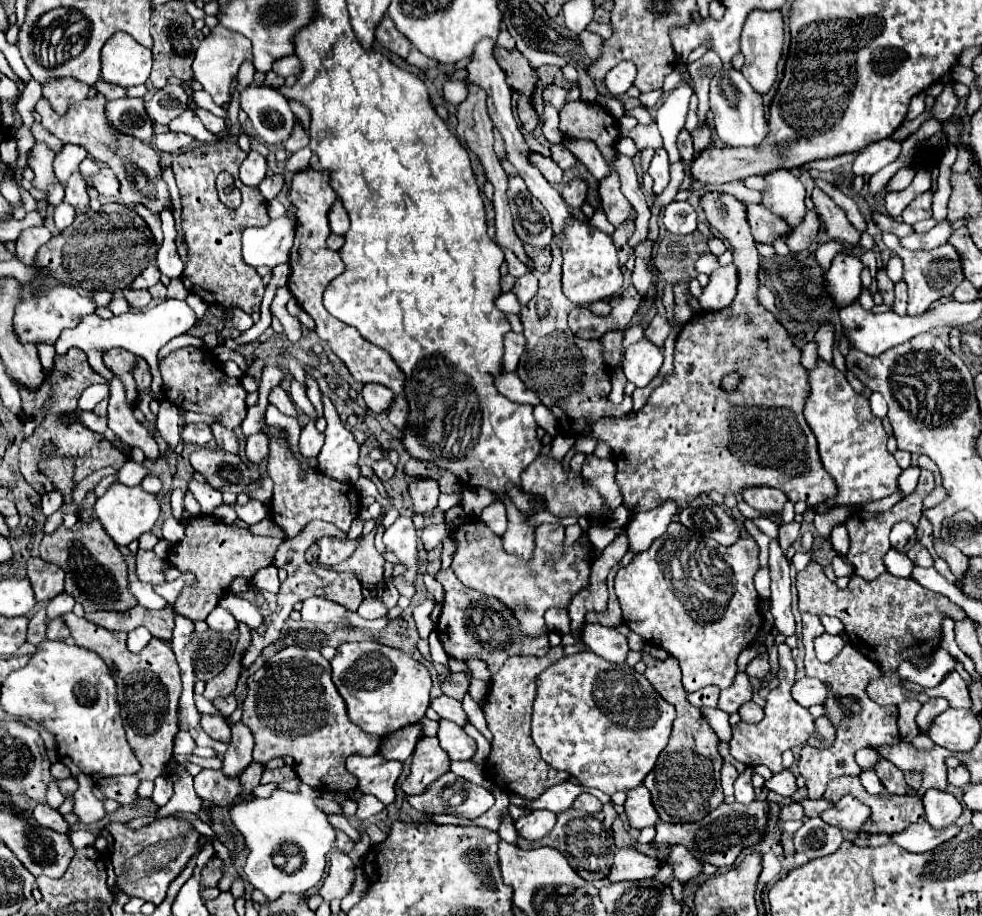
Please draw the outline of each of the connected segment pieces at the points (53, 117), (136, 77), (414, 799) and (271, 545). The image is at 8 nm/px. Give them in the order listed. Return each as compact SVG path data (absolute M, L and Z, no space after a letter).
M95 94L93 98L85 98L77 104L73 104L65 116L59 116L59 114L53 112L51 104L45 98L41 98L37 102L35 110L41 114L41 124L51 134L61 138L63 142L83 146L97 162L107 164L115 172L117 180L121 182L121 204L125 204L129 208L133 208L137 204L143 204L145 208L149 208L157 216L163 210L173 212L175 208L171 204L167 184L161 178L159 154L149 144L145 144L145 142L141 142L133 136L123 136L117 130L113 130L107 124L107 118L105 118L105 102L107 100L103 100L101 94Z
M125 32L113 34L101 50L101 78L123 88L145 84L151 64L151 50Z
M447 772L423 794L407 796L407 802L413 808L429 814L455 814L473 820L485 814L493 806L495 798L487 788L471 784L469 780Z
M193 516L187 522L183 522L185 536L177 544L169 548L167 562L175 566L181 572L193 572L195 584L187 584L179 600L175 604L175 612L187 616L189 620L205 620L207 614L217 606L217 602L227 594L231 582L237 576L253 578L257 570L267 568L273 564L273 556L283 540L279 538L267 538L267 536L255 536L247 528L239 526L227 526L225 522L217 520L215 516Z

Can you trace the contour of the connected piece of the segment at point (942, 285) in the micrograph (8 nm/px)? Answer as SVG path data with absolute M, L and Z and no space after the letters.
M883 232L883 242L889 250L893 250L903 260L903 280L909 288L907 314L911 314L911 316L923 314L941 296L951 296L953 290L957 288L957 284L963 280L959 254L949 244L943 244L943 246L929 250L929 252L911 252L911 250L905 250L899 244L899 238L895 234L889 234L889 232Z

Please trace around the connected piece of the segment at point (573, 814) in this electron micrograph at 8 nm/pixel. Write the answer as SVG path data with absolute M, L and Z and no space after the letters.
M603 804L599 812L583 812L583 810L575 810L569 808L565 812L557 814L557 824L553 826L553 830L539 838L539 840L525 840L523 836L517 838L517 846L523 850L533 850L533 848L541 848L541 846L551 846L557 848L571 864L571 868L583 876L585 880L601 880L607 878L611 864L613 864L613 854L615 854L615 842L613 842L613 830L611 824L617 818L617 812L613 808L613 804Z

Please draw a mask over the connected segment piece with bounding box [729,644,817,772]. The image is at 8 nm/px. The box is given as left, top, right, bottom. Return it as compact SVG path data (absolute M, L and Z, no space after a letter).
M779 644L779 686L773 688L767 696L767 706L765 706L765 718L759 724L747 724L741 722L739 726L733 726L733 738L731 738L731 756L747 766L757 766L763 764L771 772L781 772L781 754L785 750L791 750L795 746L807 744L811 736L817 736L815 730L815 720L809 714L807 708L795 702L791 696L791 688L795 684L795 662L791 658L791 648L787 644Z

